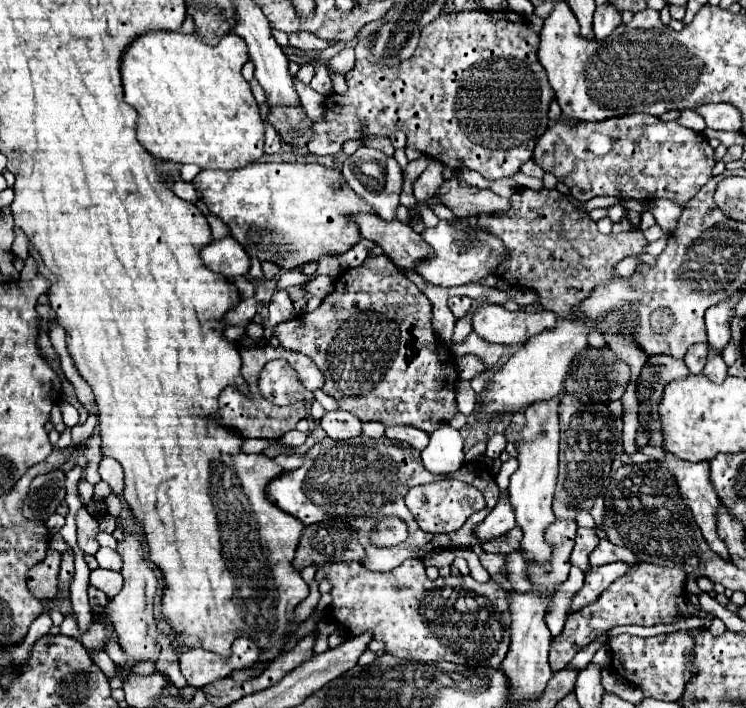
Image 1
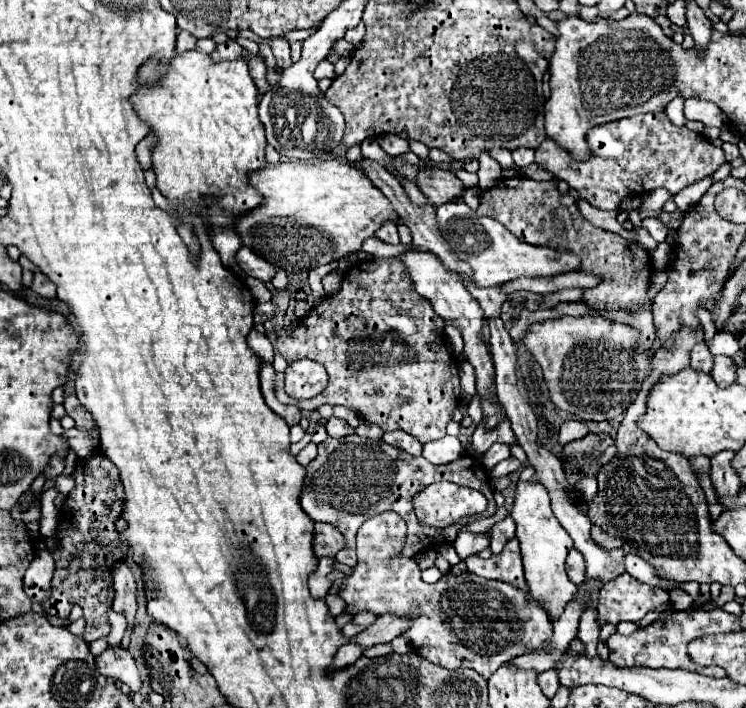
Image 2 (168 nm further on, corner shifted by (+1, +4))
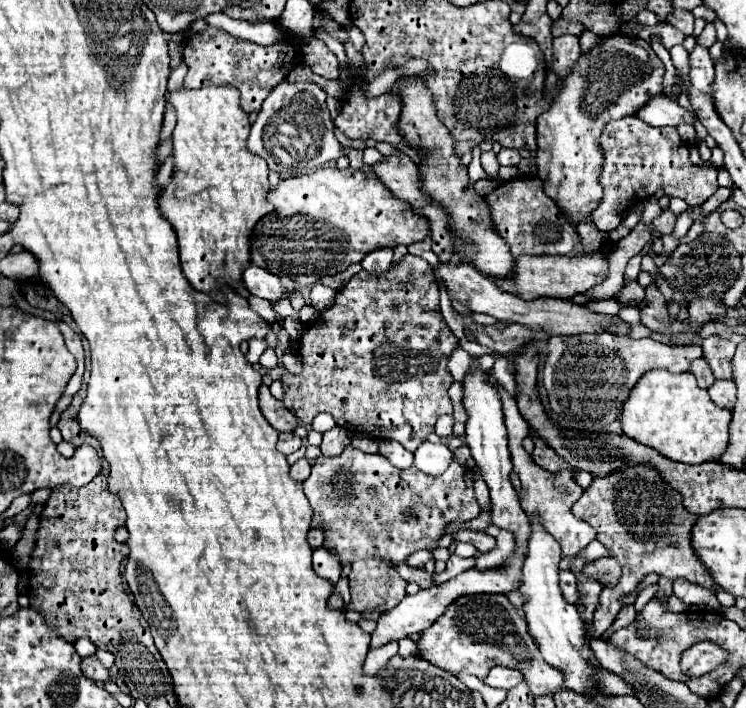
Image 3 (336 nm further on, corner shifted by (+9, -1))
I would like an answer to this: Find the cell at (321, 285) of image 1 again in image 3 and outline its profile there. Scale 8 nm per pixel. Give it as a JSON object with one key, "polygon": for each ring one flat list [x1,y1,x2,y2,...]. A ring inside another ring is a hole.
{"polygon":[[317,282,317,284,313,286,313,290,311,290,311,304,313,304,319,312,325,310,325,306,331,306,333,300,335,300,335,290,323,286,321,282]]}

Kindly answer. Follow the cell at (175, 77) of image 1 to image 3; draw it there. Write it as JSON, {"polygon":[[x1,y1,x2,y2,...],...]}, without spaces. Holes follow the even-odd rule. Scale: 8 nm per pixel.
{"polygon":[[231,84,205,86,199,90,179,88,171,92,171,106,177,112,177,126,173,132,173,176,171,182,161,190,159,212,173,226,179,240,179,256,185,278,193,288,211,294,215,300,223,302,219,296,219,286,227,284,241,296,249,296,241,282,241,270,249,266,249,234,257,220,265,216,273,206,265,200,269,190,267,162,255,156,247,148,249,118,239,106,239,92]]}

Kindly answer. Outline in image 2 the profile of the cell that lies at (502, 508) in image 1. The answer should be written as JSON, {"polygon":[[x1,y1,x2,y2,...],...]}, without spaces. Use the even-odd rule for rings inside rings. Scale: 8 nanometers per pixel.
{"polygon":[[459,533,453,547,461,561,465,561,471,555,481,553,489,545,489,537,485,533]]}

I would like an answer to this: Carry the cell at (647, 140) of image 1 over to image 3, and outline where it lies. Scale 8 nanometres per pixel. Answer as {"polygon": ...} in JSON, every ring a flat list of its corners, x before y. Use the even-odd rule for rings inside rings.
{"polygon":[[627,116,613,120,603,128,601,148,605,154,605,164,599,176,603,198,591,214,595,226,603,232,615,230,627,208,641,204,657,190,665,190,667,196,679,196,689,206,703,204,717,190,717,168,707,162,701,166,691,164,689,144,679,138,675,128,655,128,637,116]]}

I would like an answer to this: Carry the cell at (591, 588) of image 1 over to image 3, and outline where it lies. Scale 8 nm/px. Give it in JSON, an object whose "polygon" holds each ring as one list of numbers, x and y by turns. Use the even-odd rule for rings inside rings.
{"polygon":[[493,668,489,672,489,676,485,678,485,684,487,686,493,686,493,688,503,688,503,690,511,690,513,686,521,684,523,682,523,674,519,674,517,670,509,670,509,668]]}

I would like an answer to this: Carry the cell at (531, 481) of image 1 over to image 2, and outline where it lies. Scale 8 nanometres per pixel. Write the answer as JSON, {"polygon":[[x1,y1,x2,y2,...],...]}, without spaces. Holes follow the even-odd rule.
{"polygon":[[517,483,511,517,517,523,517,539,521,541,527,589,535,601,541,601,541,607,547,611,549,619,557,621,557,617,561,617,561,609,565,609,565,605,573,601,573,593,577,593,577,585,571,583,565,573,565,559,569,549,573,547,573,539,569,537,569,533,565,533,565,529,561,529,561,525,557,525,547,489,541,483]]}

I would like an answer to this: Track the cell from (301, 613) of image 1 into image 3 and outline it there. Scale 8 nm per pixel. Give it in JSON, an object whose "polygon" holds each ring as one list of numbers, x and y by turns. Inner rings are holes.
{"polygon":[[317,550,313,552,313,568,319,576,323,576,325,580,329,580,331,584,337,584,339,576,341,576,341,564,337,562,337,558,333,558,327,550]]}

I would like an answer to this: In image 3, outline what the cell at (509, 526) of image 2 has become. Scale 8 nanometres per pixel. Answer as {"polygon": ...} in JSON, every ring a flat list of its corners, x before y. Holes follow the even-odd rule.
{"polygon":[[459,530,453,539,457,543,469,542,469,544,473,544,479,552,491,552,493,546,495,546,495,538,489,536,489,534,483,532,483,530]]}

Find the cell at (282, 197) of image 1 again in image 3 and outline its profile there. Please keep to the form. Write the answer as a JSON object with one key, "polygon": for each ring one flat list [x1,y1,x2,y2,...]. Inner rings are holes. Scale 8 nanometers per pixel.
{"polygon":[[317,168,311,174,281,180,267,192,275,210,263,216,251,234,251,262,277,276,289,276,299,286,311,286,325,274,343,272,347,266,381,246,419,242,429,232,429,222,395,198,381,180,347,168]]}

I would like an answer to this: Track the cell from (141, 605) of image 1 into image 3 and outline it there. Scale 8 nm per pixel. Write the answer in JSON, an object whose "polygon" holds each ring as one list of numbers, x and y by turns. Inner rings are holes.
{"polygon":[[96,655,82,659,81,669,83,674,95,682,107,682,111,672,99,662]]}

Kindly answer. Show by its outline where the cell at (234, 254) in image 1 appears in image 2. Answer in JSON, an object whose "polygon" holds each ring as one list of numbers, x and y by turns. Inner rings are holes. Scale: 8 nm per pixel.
{"polygon":[[245,247,239,249,239,253,237,253,237,263,239,263,239,267,241,267,247,275,251,275,251,277,255,277,255,279,259,279,259,281,263,281,263,283,269,283,269,281,275,277,275,273,277,273,277,267,275,267,275,265,267,263,265,259,257,257,251,249,245,249]]}

